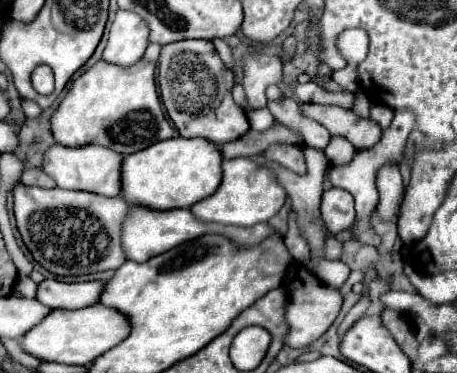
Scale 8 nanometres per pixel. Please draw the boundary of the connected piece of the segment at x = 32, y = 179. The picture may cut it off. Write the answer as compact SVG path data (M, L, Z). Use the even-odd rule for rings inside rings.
M33 167L33 169L25 169L23 171L23 177L21 177L21 183L23 185L37 185L37 187L45 187L45 189L51 189L55 187L55 181L45 175L45 171L41 167Z

